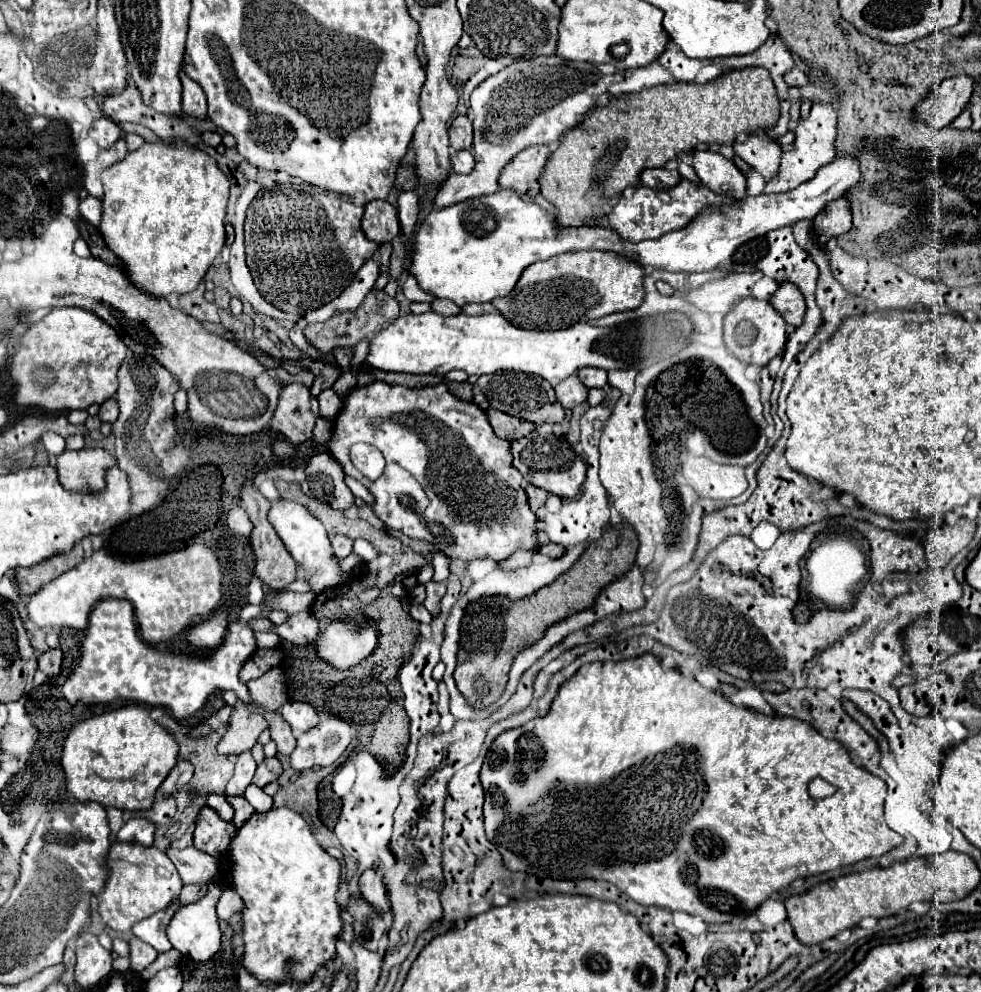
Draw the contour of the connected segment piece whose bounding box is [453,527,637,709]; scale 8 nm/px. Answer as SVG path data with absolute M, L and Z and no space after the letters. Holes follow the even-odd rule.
M609 527L599 541L591 543L583 555L579 557L577 565L561 577L561 581L555 581L553 585L547 585L545 589L539 589L533 593L533 597L527 597L525 601L509 601L503 597L483 597L481 601L469 603L465 609L465 617L461 621L461 645L457 655L457 669L455 669L455 683L465 701L473 709L487 709L491 707L507 685L507 673L513 665L515 655L537 643L547 627L567 619L573 613L585 611L593 607L597 595L623 577L635 563L635 551L637 549L637 537L627 527ZM619 537L631 537L631 539L619 539ZM625 545L625 549L623 549Z

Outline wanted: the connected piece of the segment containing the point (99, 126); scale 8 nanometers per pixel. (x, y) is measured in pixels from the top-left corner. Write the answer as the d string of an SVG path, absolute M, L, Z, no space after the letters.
M105 117L97 119L89 129L89 137L95 139L101 149L109 149L119 135L121 135L121 129L111 119L105 119Z

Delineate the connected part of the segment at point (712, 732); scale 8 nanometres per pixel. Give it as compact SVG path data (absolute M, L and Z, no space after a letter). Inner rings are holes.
M635 657L635 659L629 659L629 661L595 661L595 663L589 663L589 665L583 665L561 689L559 689L559 695L555 697L553 705L551 705L551 711L545 715L545 717L537 717L535 721L527 723L525 727L519 727L519 729L511 729L511 731L505 731L503 735L497 737L497 741L493 743L487 759L485 759L485 765L481 769L481 783L483 783L483 789L485 789L485 831L487 831L487 839L495 845L495 849L501 853L501 859L503 863L507 865L507 869L511 871L525 871L525 873L533 873L537 877L549 877L549 879L603 879L603 881L609 881L613 885L617 885L627 897L631 897L635 903L643 905L643 907L649 907L649 905L655 905L655 907L663 907L663 909L669 909L669 911L685 911L689 915L697 915L701 917L705 923L729 923L733 917L747 917L751 915L763 901L767 901L773 893L785 889L791 881L795 881L797 877L809 877L809 875L819 875L819 873L827 873L827 871L833 871L837 867L847 867L847 865L853 865L857 861L863 861L863 859L869 859L869 857L881 857L885 855L887 851L899 847L903 843L903 839L893 833L885 819L883 819L883 803L885 803L885 795L887 795L887 785L875 777L875 775L869 775L869 771L865 769L859 769L849 753L845 749L841 749L841 745L837 745L837 741L833 739L825 739L823 735L819 735L813 727L809 727L807 723L803 721L797 721L797 719L791 719L791 717L777 717L777 715L761 715L761 713L755 713L751 709L745 709L745 707L737 707L733 705L731 701L727 701L723 695L719 693L713 693L713 691L707 691L703 685L699 685L695 679L687 679L685 675L681 675L677 669L671 669L671 671L665 671L661 669L661 663L655 659L655 657ZM813 777L823 777L827 783L831 785L837 785L837 791L829 797L823 797L823 799L813 799L807 791L807 783L813 779Z

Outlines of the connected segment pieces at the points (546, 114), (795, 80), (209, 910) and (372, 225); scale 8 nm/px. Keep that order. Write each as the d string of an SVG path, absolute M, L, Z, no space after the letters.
M559 55L535 57L513 63L499 73L487 77L471 93L473 119L473 157L475 169L469 175L451 175L435 197L435 207L453 205L457 201L489 195L499 189L497 175L525 147L557 143L561 133L577 127L583 117L597 107L597 99L609 95L613 83L621 83L623 73L601 73L595 63L567 61Z
M795 67L785 75L785 83L789 85L789 87L803 87L803 85L807 85L809 83L809 77L805 77L805 73L801 73L801 71L797 71Z
M213 879L209 881L209 891L203 899L181 907L179 911L175 911L169 927L167 927L167 935L171 945L183 955L183 957L191 957L197 963L205 963L209 961L213 955L217 955L217 951L221 949L221 929L219 929L219 921L217 921L217 913L215 913L215 905L221 897L221 893L225 891L227 883Z
M375 199L365 205L365 215L361 221L363 233L377 243L393 241L393 237L399 233L399 221L397 211L389 201Z

